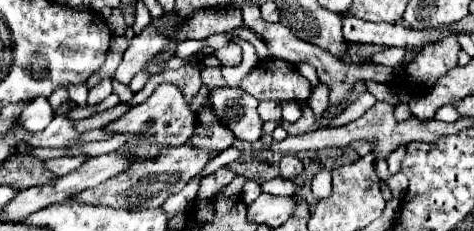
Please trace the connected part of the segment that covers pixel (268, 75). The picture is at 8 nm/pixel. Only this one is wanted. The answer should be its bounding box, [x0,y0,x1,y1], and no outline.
[239,60,312,102]

